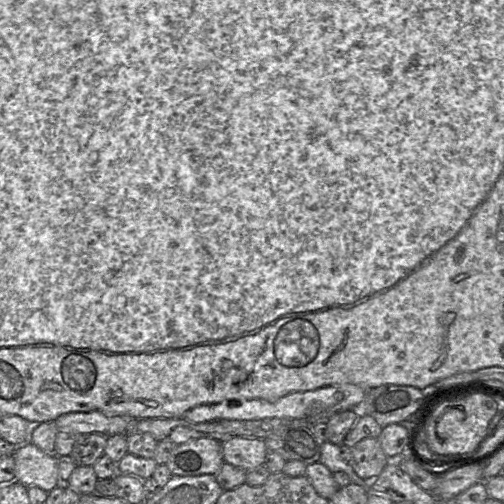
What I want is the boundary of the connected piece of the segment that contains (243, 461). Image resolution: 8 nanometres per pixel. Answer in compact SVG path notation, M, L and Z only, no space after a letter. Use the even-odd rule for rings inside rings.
M233 437L222 443L224 461L246 472L265 464L267 448L264 439Z

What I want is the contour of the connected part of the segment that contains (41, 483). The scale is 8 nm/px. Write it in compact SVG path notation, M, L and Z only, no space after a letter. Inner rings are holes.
M27 441L17 447L13 457L16 471L15 481L27 487L39 487L46 492L61 485L57 455L49 455Z

